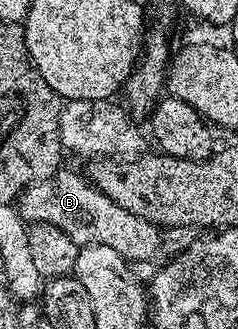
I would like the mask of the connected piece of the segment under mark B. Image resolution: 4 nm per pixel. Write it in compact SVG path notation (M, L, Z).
M60 172L44 182L28 186L17 199L19 213L28 223L47 222L61 228L61 232L80 244L105 244L105 248L113 248L113 252L126 258L128 263L149 261L159 250L160 227L125 212L121 204L113 204L109 196L102 194L82 173L79 174Z

